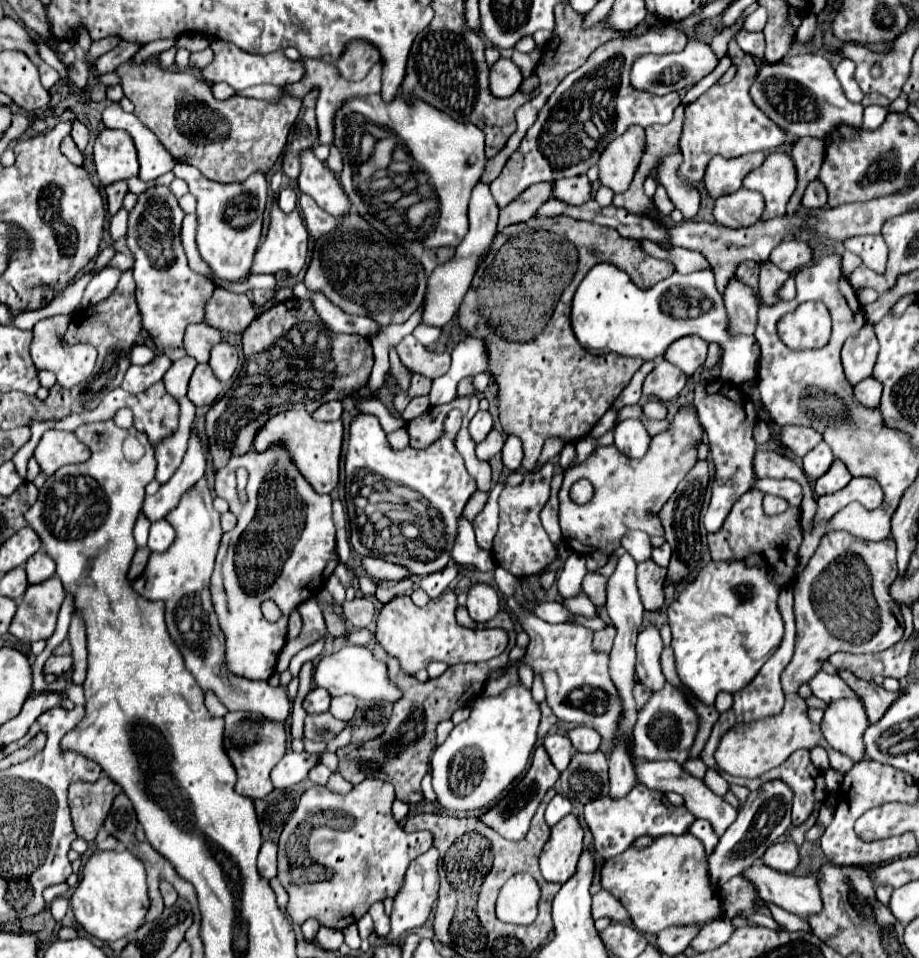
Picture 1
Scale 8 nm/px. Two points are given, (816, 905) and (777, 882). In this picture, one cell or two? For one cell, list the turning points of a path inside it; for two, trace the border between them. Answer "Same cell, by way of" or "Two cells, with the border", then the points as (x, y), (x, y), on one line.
Same cell, by way of (808, 904)

